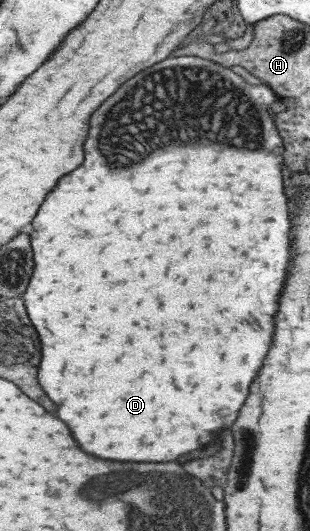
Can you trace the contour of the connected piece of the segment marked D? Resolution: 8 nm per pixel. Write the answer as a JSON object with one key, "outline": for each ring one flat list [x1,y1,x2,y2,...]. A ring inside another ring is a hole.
{"outline":[[187,55,187,56,178,56,178,57,174,57,174,56,173,56,173,57,171,57,171,58,167,58,167,59,165,59,165,61,161,61,161,63,157,63,157,65,153,65,153,67,149,67,149,68,147,68,147,69,144,69,144,70,143,70,143,71,141,71,141,73,138,73,138,74,137,74,137,75,136,75,136,76,135,76,135,77,132,77,132,79,131,79,131,81,129,81,129,80,127,80,127,83,125,83,125,85,123,85,123,87,121,87,121,89,119,89,119,91,117,91,117,93,115,93,115,95,113,95,113,97,111,97,111,99,109,99,109,101,107,101,107,105,103,105,103,107,101,107,101,109,97,109,97,113,95,113,95,115,93,115,93,135,91,135,91,137,89,137,89,141,87,141,87,145,85,145,85,153,87,153,87,157,85,157,85,165,81,165,81,169,75,169,75,171,73,171,73,173,69,173,69,175,65,175,65,177,63,177,63,181,61,181,61,185,57,185,57,189,53,189,53,193,49,193,49,197,47,197,47,201,45,201,45,205,43,205,43,207,41,207,41,213,39,213,39,215,37,215,37,221,35,221,35,222,34,222,34,223,33,223,33,224,32,224,32,225,33,225,33,233,31,233,31,235,30,235,30,236,31,236,31,245,33,245,33,253,35,253,35,263,37,263,37,267,35,267,35,275,33,275,33,279,31,279,31,285,29,285,29,289,27,289,27,293,25,293,25,295,22,295,22,296,21,296,21,297,25,297,25,303,27,303,27,309,29,309,29,317,31,317,31,319,33,319,33,323,35,323,35,325,37,325,37,331,39,331,39,333,41,333,41,341,43,341,43,363,41,363,41,385,43,385,43,389,45,389,45,391,47,391,47,393,49,393,49,399,51,399,51,401,55,401,55,403,57,403,57,407,59,407,59,417,61,417,61,419,63,419,63,421,65,421,65,423,67,423,67,425,69,425,69,429,73,429,73,435,75,435,75,437,77,437,77,441,81,441,81,449,85,449,85,453,93,453,93,457,101,457,101,459,111,459,111,461,133,461,133,463,169,463,169,461,177,461,177,459,179,459,179,457,183,457,183,455,187,455,187,453,193,453,193,451,197,451,197,449,201,449,201,447,203,447,203,445,207,445,207,443,209,443,209,441,213,441,213,439,215,439,215,433,217,433,217,434,219,434,219,433,220,433,220,432,221,432,221,431,223,431,223,429,225,429,225,427,231,427,231,425,235,425,235,421,237,421,237,419,239,419,239,411,241,411,241,407,243,407,243,405,245,405,245,401,247,401,247,397,249,397,249,395,251,395,251,385,253,385,253,381,255,381,255,379,257,379,257,377,259,377,259,373,261,373,261,369,263,369,263,365,265,365,265,359,267,359,267,353,269,353,269,349,271,349,271,345,273,345,273,339,275,339,275,317,277,317,277,313,279,313,279,299,281,299,281,291,283,291,283,287,285,287,285,281,287,281,287,277,289,277,289,273,290,273,290,271,289,271,289,269,291,269,291,265,293,265,293,244,292,244,292,237,291,237,291,228,293,228,293,223,292,223,292,219,291,219,291,216,292,216,292,215,291,215,291,214,289,214,289,197,287,197,287,193,285,193,285,173,283,173,283,171,285,171,285,169,283,169,283,161,285,161,285,159,283,159,283,153,285,153,285,141,283,141,283,137,281,137,281,133,279,133,279,131,277,131,277,125,275,125,275,121,273,121,273,117,271,117,271,113,269,113,269,105,273,105,273,103,275,103,275,101,277,101,277,95,275,95,275,91,273,91,273,89,271,89,271,86,268,86,268,85,267,85,267,84,265,84,265,83,262,83,262,84,259,84,259,85,250,85,250,84,249,84,249,83,247,83,247,81,245,81,245,79,243,79,243,77,241,77,241,75,237,75,237,73,234,73,234,72,233,72,233,71,231,71,231,69,229,69,229,67,227,67,227,66,226,66,226,65,220,65,220,64,219,64,219,63,216,63,216,62,215,62,215,61,211,61,211,60,208,60,208,59,202,59,202,58,201,58,201,57,196,57,196,56,193,56,193,55],[107,113,109,113,109,147,107,147],[123,117,125,117,125,163,123,163],[237,137,245,137,245,139,243,139,243,147,245,147,245,149,249,149,249,151,251,151,251,155,229,155,229,171,227,171,227,155,225,155,225,151,223,151,223,149,225,149,225,147,227,147,227,151,233,151,233,149,235,149,235,141,239,141,239,139,237,139],[235,237,237,237,237,241,239,241,239,243,237,243,237,245,239,245,239,247,235,247,235,245,233,245,233,241,235,241]]}

